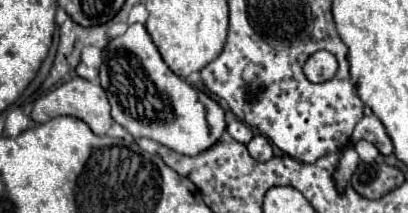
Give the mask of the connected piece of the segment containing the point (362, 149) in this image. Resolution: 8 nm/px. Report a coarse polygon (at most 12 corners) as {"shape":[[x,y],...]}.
{"shape":[[359,140],[355,150],[363,162],[373,162],[379,150],[367,140]]}

